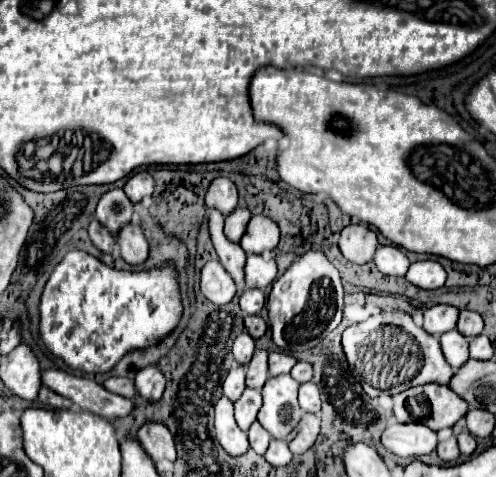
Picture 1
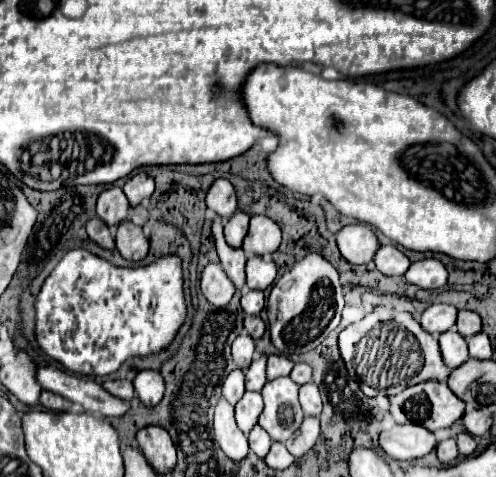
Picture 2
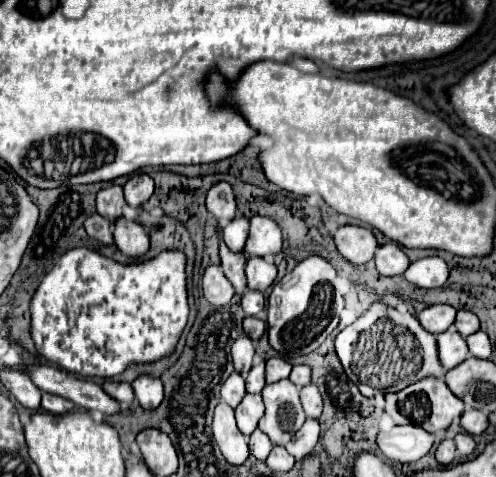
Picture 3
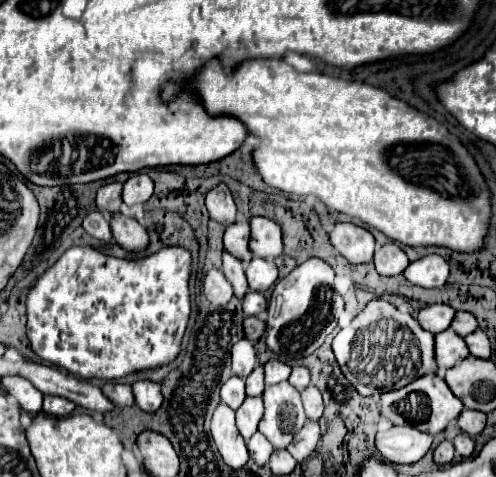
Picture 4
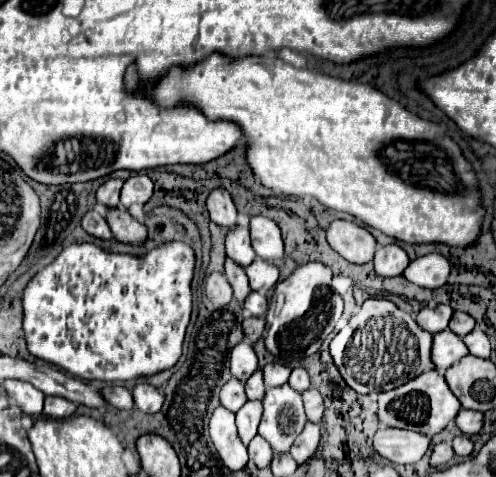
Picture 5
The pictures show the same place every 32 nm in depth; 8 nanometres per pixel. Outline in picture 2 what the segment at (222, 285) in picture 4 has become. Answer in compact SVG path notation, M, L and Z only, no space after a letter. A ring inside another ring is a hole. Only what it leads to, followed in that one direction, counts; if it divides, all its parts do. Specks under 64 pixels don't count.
M208 264L204 268L200 288L202 288L202 294L206 296L206 300L212 302L214 306L228 304L236 292L234 284L228 280L228 276L224 276L224 270L220 268L220 264Z

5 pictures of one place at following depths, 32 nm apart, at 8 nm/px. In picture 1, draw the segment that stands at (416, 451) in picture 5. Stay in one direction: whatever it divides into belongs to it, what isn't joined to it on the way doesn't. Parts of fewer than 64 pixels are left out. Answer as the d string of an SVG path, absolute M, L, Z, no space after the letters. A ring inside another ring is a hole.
M394 424L382 434L382 446L388 452L408 460L430 454L436 444L436 432L424 428L424 424Z

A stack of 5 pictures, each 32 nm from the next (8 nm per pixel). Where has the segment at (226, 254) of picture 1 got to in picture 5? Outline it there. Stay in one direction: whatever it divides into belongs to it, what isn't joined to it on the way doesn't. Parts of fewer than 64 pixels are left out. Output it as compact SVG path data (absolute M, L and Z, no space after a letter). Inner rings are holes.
M226 258L226 264L224 266L226 266L226 272L224 274L226 274L230 286L234 288L234 298L242 304L248 298L248 294L252 292L250 286L248 286L248 276L246 276L244 268L238 268L238 264L234 264L228 258Z

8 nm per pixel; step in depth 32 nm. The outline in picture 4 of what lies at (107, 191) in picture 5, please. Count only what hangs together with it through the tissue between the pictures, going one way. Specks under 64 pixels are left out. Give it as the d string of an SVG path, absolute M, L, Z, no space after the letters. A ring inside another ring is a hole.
M110 182L110 184L104 184L98 194L96 194L96 204L98 208L104 208L106 212L118 212L120 210L120 204L122 204L122 184L120 182Z

